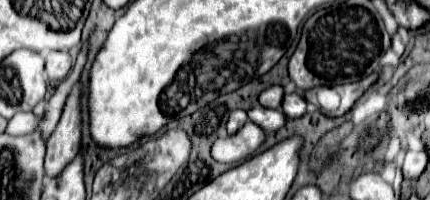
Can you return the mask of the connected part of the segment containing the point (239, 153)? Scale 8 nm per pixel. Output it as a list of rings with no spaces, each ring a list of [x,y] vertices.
[[[247,121],[235,135],[217,139],[213,143],[213,159],[221,163],[241,163],[245,159],[251,159],[257,149],[265,141],[265,131],[257,127],[253,121]]]

